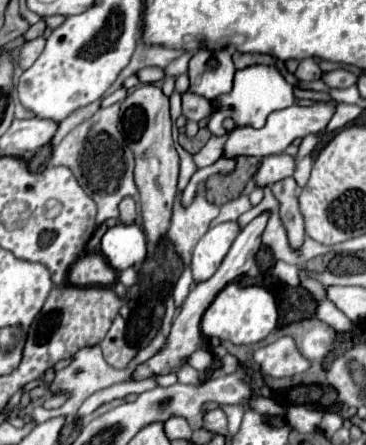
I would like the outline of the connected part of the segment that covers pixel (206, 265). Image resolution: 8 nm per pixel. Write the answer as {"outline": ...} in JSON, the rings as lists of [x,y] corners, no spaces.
{"outline":[[[221,223],[211,227],[201,241],[197,243],[195,251],[193,251],[193,279],[195,283],[207,281],[219,267],[219,263],[223,261],[223,257],[227,255],[231,243],[235,241],[235,235],[239,235],[241,227],[237,223]]]}

